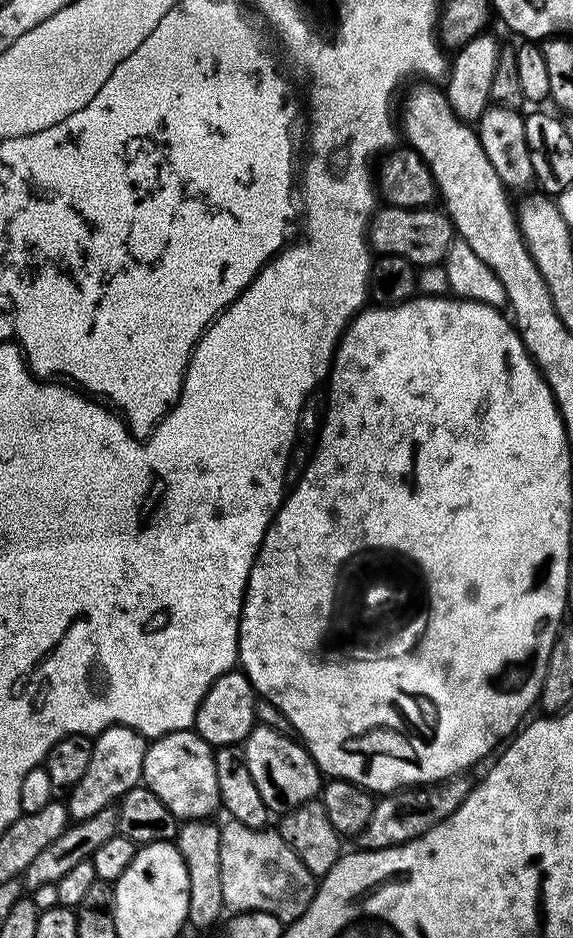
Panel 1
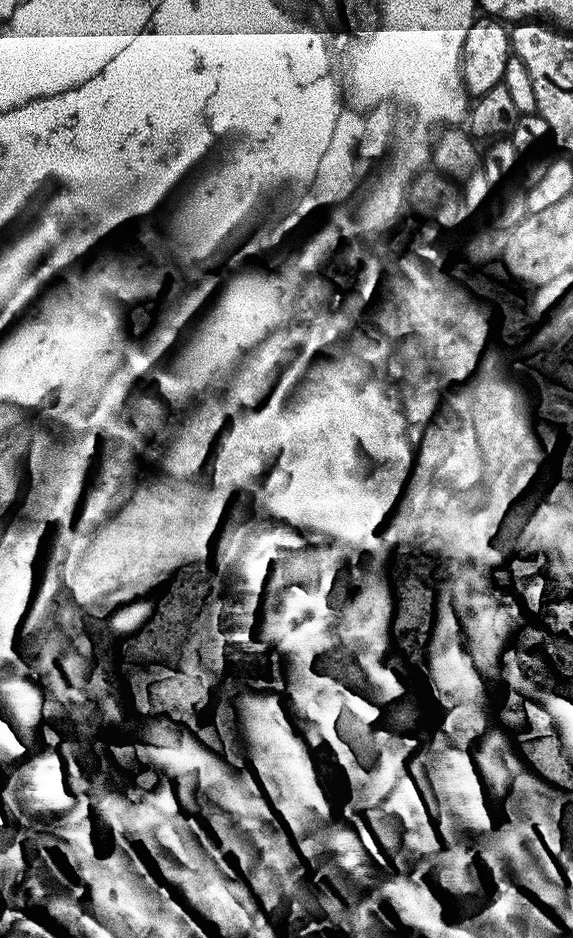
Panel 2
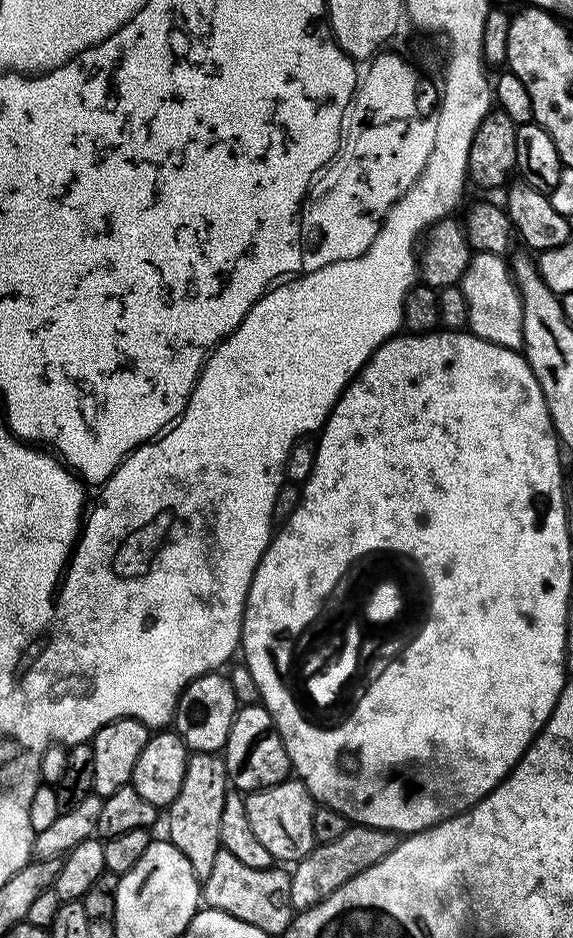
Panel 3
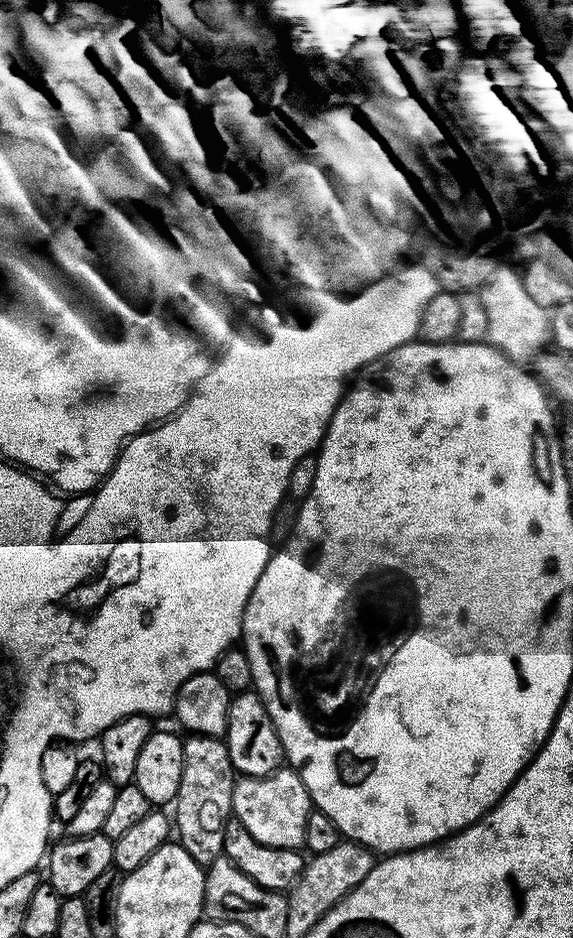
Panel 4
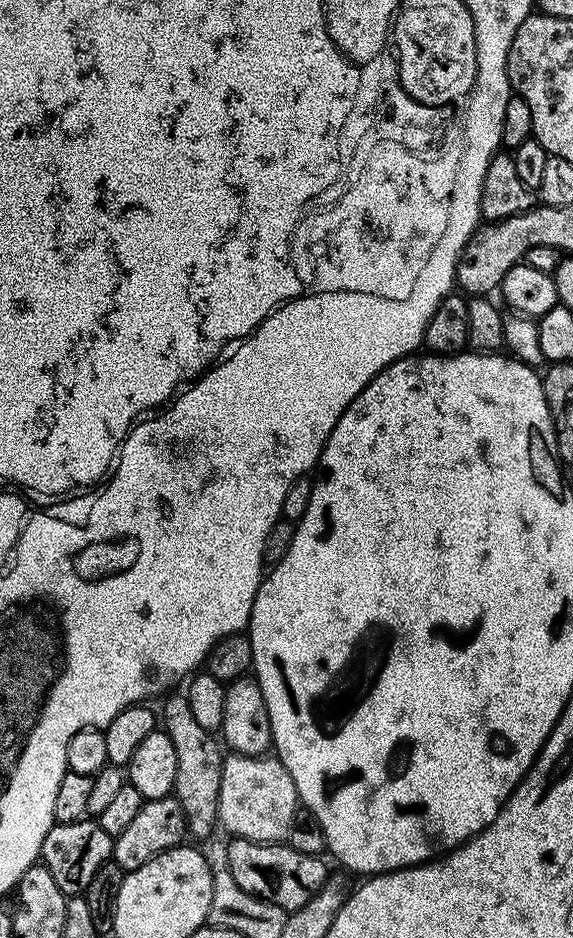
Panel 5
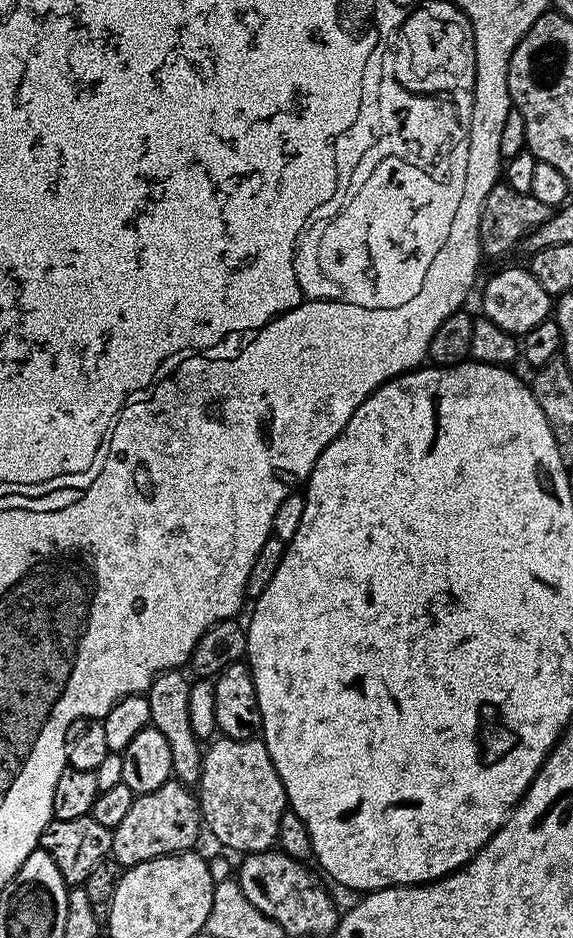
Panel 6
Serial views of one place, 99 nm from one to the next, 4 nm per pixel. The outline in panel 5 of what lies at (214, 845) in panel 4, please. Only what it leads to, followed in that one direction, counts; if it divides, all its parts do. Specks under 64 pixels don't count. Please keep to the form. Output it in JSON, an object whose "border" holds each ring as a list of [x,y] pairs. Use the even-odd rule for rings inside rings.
{"border":[[[169,695],[162,712],[162,731],[174,742],[174,754],[178,754],[178,774],[174,795],[180,801],[184,811],[184,820],[188,824],[187,835],[204,840],[215,828],[220,819],[220,798],[226,784],[224,756],[220,753],[221,745],[213,733],[207,732],[194,718],[190,711],[187,695]],[[216,740],[217,744],[216,745]],[[220,747],[220,748],[219,748]],[[221,788],[221,789],[220,789]]]}

